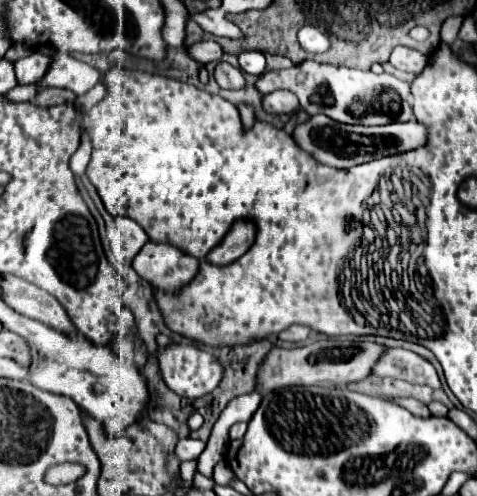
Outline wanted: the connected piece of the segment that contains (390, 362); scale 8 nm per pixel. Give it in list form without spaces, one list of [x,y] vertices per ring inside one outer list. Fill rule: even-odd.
[[[389,349],[389,353],[385,353],[385,357],[381,357],[381,361],[377,363],[375,375],[405,379],[409,383],[441,389],[435,367],[421,355],[407,349]]]

